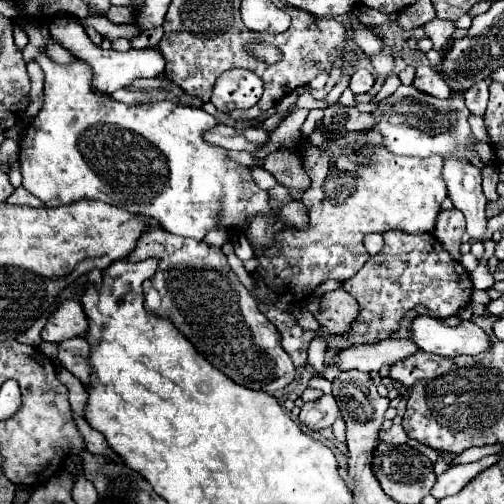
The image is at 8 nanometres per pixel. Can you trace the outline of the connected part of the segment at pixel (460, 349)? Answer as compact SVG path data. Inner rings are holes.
M417 316L411 324L411 340L423 352L445 358L455 358L461 354L475 356L489 350L489 336L471 320L451 328L433 316Z

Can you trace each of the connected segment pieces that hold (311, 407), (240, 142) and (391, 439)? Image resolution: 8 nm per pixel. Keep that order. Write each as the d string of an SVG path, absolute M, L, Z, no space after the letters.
M321 396L319 400L313 400L313 402L305 402L301 406L301 414L299 414L299 420L301 424L305 424L307 428L313 428L313 430L325 430L329 428L335 418L339 416L339 406L335 402L333 396Z
M217 124L203 138L215 146L223 146L227 150L251 150L257 152L263 144L269 142L269 132L263 128L233 128L225 124Z
M391 426L389 430L379 432L379 440L389 442L389 444L403 444L409 440L409 436L405 434L405 430L401 426Z

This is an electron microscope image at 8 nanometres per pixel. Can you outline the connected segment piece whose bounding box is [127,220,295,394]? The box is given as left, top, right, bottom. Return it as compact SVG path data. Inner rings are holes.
M151 220L127 260L145 260L151 256L159 258L159 268L143 282L143 292L147 294L149 288L155 288L161 296L161 306L155 312L149 308L149 312L169 318L207 362L233 382L267 394L285 388L295 378L295 366L279 344L279 330L259 310L255 298L229 268L227 256L221 250L193 238L167 234L163 226Z

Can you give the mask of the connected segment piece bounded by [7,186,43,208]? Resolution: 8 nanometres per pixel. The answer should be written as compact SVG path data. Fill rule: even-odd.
M19 186L19 188L15 188L15 192L7 198L7 202L9 204L19 204L19 206L43 206L43 202L39 200L39 198L35 198L35 196L31 196L31 192L29 190L25 190L23 186Z

